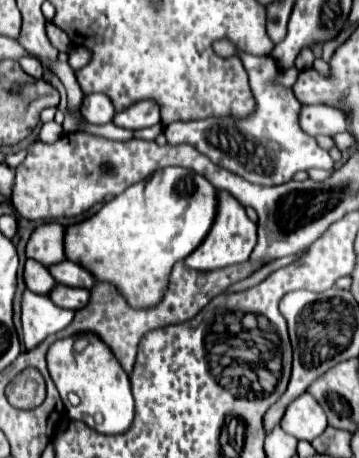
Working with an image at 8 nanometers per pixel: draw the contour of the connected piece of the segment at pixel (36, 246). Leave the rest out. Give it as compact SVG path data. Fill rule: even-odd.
M46 222L40 224L28 244L26 244L26 256L44 264L44 266L52 266L62 262L64 256L64 226L56 224L56 222Z

